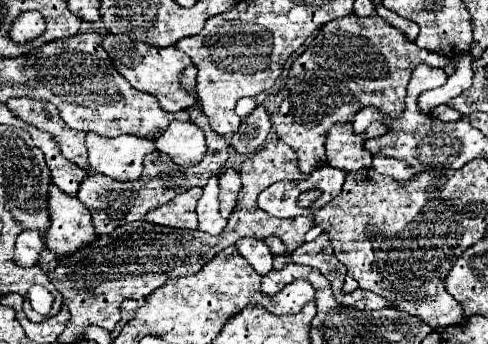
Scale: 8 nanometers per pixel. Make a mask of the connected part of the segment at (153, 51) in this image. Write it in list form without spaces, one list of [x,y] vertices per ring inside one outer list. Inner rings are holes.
[[[106,35],[102,45],[104,45],[106,53],[110,55],[116,71],[120,75],[124,75],[134,89],[158,97],[158,103],[164,111],[168,111],[168,113],[170,111],[182,111],[182,109],[188,109],[196,103],[194,95],[190,95],[186,89],[182,89],[182,83],[180,83],[180,75],[192,63],[186,53],[178,51],[176,47],[164,47],[164,49],[152,47],[152,45],[134,41],[126,35],[122,35],[122,37]]]

